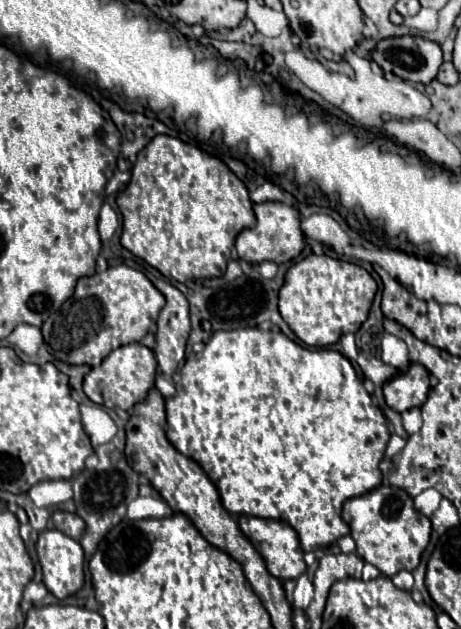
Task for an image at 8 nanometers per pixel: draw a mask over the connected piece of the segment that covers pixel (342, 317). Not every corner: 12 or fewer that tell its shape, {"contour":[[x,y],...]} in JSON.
{"contour":[[312,253],[286,271],[278,309],[328,347],[360,329],[376,281]]}

